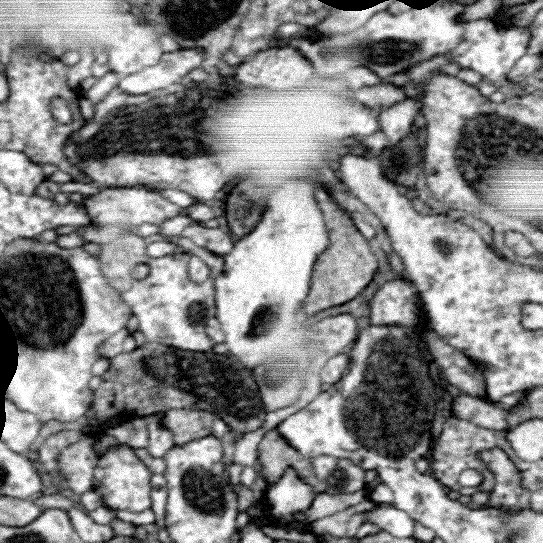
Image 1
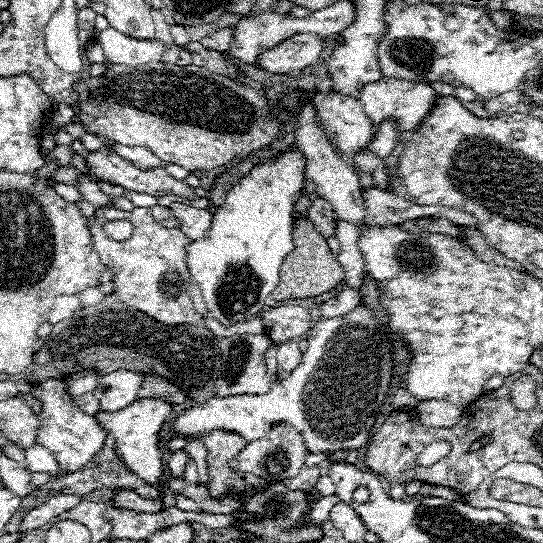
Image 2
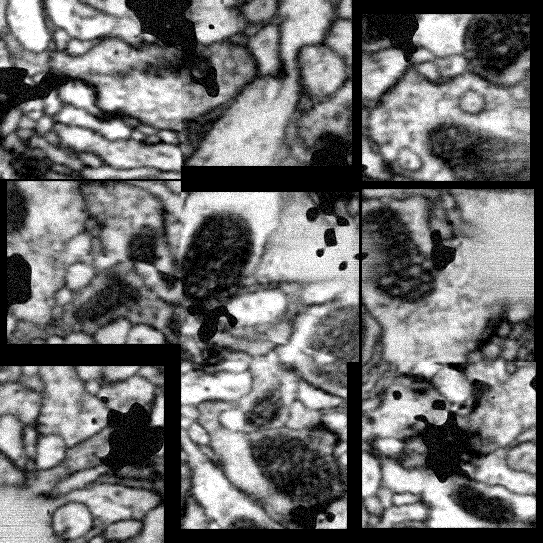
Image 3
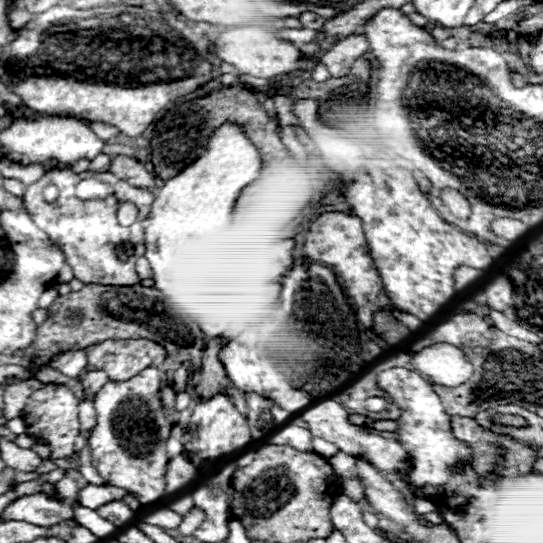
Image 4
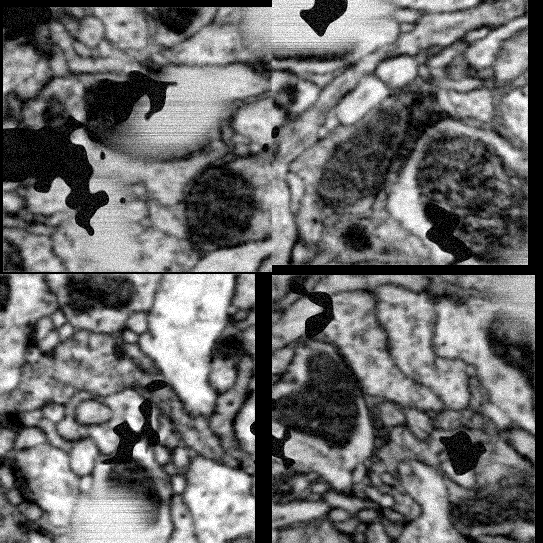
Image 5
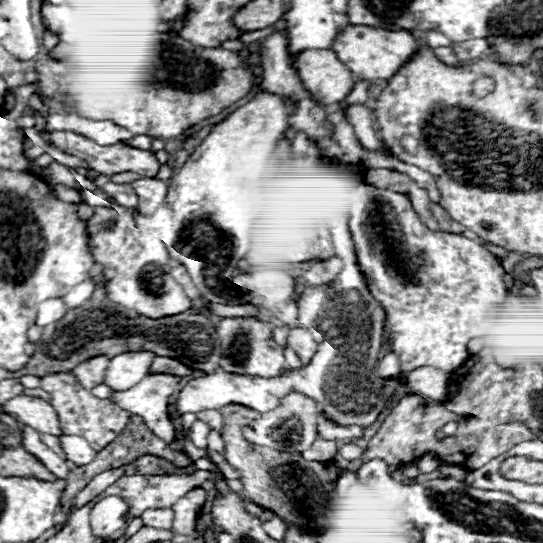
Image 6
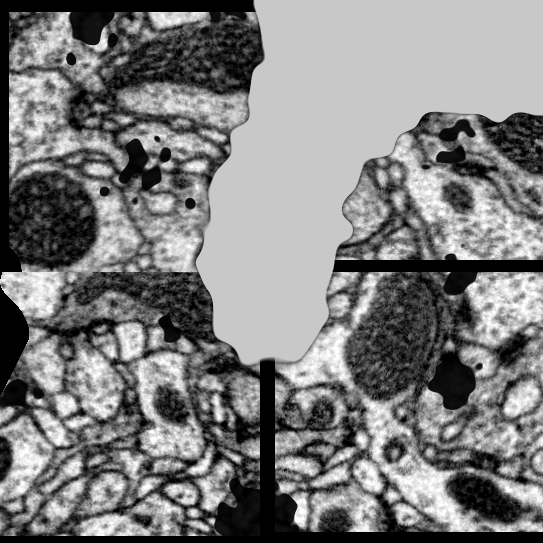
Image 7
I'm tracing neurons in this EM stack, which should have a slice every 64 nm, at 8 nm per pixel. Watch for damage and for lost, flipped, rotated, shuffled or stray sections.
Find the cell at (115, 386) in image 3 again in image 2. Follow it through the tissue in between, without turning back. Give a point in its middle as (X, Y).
(138, 426)

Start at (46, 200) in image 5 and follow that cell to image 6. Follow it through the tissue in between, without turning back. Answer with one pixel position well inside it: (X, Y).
(120, 158)

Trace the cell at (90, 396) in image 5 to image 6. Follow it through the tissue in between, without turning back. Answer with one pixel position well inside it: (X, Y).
(164, 365)

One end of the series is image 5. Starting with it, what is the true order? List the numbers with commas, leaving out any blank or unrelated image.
5, 4, 1, 7, 2, 6, 3

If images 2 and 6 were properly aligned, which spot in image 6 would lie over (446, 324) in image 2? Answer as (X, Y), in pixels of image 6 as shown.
(415, 291)

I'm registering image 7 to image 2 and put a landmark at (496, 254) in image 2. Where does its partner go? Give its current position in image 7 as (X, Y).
(527, 206)

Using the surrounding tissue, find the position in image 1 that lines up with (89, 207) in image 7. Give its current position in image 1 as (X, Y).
(75, 277)

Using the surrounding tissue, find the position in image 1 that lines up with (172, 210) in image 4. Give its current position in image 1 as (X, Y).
(247, 272)

